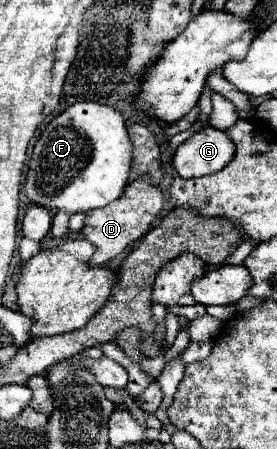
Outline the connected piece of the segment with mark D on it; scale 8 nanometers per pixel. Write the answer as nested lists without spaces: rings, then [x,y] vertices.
[[[142,176],[142,178],[136,178],[134,182],[130,182],[124,188],[124,194],[116,202],[104,206],[100,210],[88,212],[84,228],[80,230],[82,236],[96,246],[96,252],[92,254],[88,264],[90,266],[106,264],[112,258],[116,258],[120,252],[130,248],[132,242],[142,240],[146,236],[146,232],[152,228],[150,224],[154,222],[154,218],[158,216],[162,206],[164,206],[164,194],[148,182],[148,176]]]

